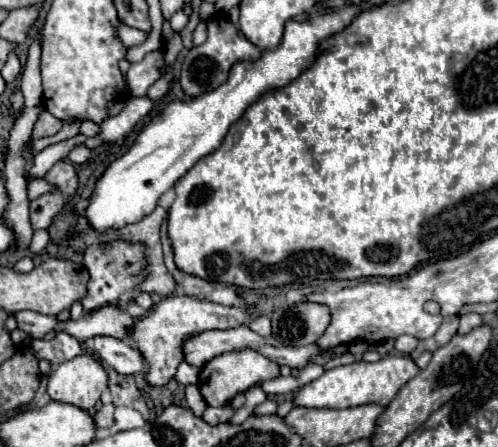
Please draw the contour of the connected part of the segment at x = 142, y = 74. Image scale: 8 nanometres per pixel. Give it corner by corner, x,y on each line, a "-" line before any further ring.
154,50
144,56
142,62
132,64
128,70
128,88
132,96
146,96
148,88
160,78
164,64
164,50

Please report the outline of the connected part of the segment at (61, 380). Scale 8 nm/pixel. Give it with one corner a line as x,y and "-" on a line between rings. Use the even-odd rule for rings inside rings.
82,352
80,356
54,368
48,378
48,396
56,402
92,410
100,394
106,390
106,382
108,378
100,360

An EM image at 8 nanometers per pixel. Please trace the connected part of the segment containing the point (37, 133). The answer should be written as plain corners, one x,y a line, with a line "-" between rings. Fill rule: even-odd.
42,108
36,124
34,124
34,130
32,130
32,140
38,140
38,138
44,138
44,136
52,136
56,134
58,130
62,128
62,120
58,120
56,116
52,116
46,108

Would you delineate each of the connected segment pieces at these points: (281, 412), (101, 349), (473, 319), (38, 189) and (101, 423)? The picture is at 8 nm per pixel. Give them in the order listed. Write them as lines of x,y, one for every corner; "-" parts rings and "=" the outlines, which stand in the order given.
292,394
290,396
276,396
274,398
276,400
276,404
278,404
278,408
276,408
276,416
286,416
292,408
294,408
294,402
292,402
=
96,336
92,338
92,350
104,364
114,368
118,374
136,374
144,370
144,364
140,364
140,356
136,356
136,352
132,352
132,348
124,344
124,340
=
476,312
462,314
462,316
460,316
460,328
458,328
458,332
464,336
464,334
468,334
470,330
478,328
480,324
482,324
482,316
480,316
480,314
476,314
=
32,180
32,182
28,184
28,200
34,200
34,198
46,194
46,192
52,192
52,190
54,190
54,188
52,188
46,180
=
104,404
98,412
92,414
96,428
110,428
114,424
114,406
112,404

